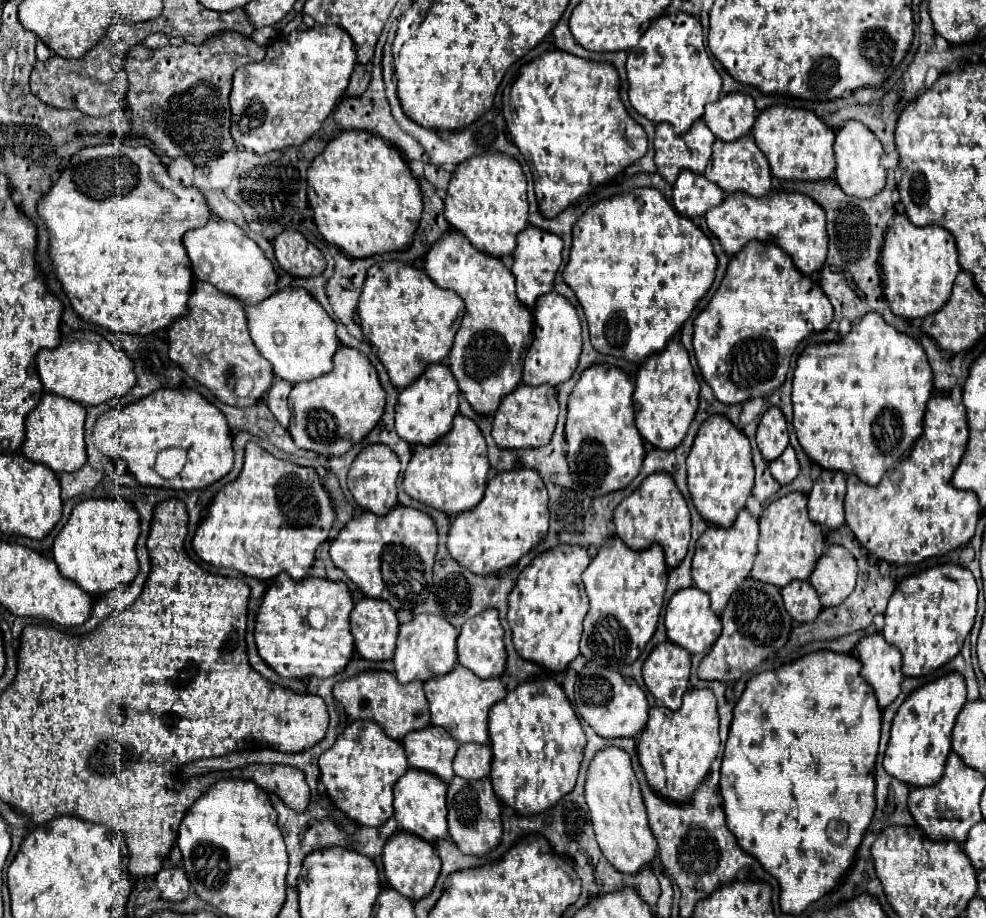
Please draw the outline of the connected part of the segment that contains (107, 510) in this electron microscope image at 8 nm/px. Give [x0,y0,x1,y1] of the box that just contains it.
[52,499,140,595]

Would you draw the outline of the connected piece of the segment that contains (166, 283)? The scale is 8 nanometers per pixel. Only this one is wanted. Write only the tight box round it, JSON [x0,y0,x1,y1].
[38,145,212,335]

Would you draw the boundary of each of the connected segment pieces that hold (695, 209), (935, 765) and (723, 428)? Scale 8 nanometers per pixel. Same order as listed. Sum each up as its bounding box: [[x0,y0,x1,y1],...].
[[672,171,724,219],[884,673,966,787],[686,415,754,527]]

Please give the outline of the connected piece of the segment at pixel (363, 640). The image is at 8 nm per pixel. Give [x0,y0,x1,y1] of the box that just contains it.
[350,597,398,661]

